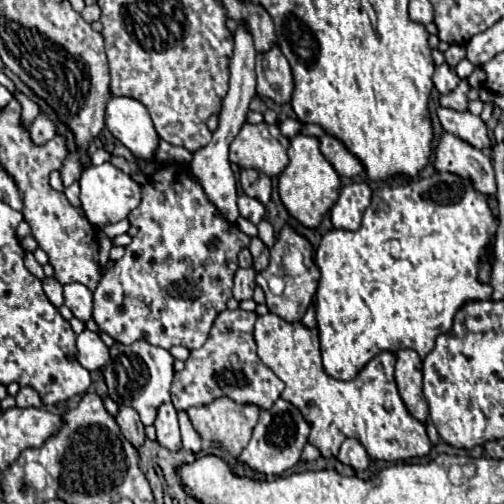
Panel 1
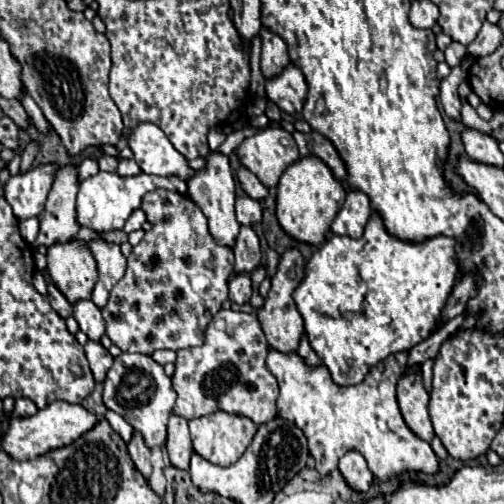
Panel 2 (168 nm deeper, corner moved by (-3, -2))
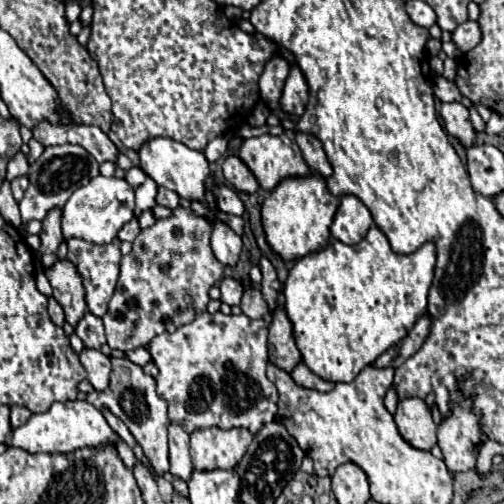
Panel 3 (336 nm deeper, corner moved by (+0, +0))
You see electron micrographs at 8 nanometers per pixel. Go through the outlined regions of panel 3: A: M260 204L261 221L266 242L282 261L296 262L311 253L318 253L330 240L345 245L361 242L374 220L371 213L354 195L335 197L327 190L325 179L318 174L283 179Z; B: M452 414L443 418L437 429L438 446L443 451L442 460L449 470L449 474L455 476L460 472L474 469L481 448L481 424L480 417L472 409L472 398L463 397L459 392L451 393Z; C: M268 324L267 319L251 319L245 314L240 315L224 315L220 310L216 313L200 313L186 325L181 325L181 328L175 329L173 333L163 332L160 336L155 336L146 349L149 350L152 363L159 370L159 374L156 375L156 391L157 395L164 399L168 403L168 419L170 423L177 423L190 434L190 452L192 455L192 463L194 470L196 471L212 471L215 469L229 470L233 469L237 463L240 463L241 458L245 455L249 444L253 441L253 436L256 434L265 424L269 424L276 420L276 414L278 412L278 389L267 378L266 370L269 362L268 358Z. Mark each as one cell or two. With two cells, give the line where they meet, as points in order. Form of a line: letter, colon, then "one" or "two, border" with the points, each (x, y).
A: two, border (340, 197), (329, 227), (332, 239)
B: one
C: two, border (190, 434), (199, 428), (211, 426), (217, 426), (222, 429), (244, 427), (253, 434)

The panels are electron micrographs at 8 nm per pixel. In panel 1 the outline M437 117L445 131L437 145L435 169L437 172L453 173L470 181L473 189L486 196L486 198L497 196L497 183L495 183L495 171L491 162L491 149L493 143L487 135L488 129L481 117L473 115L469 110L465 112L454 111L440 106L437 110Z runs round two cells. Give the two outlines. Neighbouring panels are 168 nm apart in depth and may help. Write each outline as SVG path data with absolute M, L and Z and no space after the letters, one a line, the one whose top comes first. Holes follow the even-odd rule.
M443 106L436 111L438 120L446 133L452 133L455 137L463 139L475 149L491 151L495 143L487 135L487 123L481 117L473 115L469 110L458 112Z
M446 132L438 144L434 167L437 172L453 173L467 179L477 193L488 199L497 196L490 151L475 149L463 139Z

